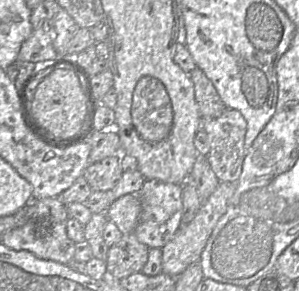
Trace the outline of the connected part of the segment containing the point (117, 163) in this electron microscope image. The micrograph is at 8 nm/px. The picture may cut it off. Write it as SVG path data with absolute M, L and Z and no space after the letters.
M114 155L91 163L82 176L88 182L93 192L104 192L111 190L117 184L122 174L121 155Z

